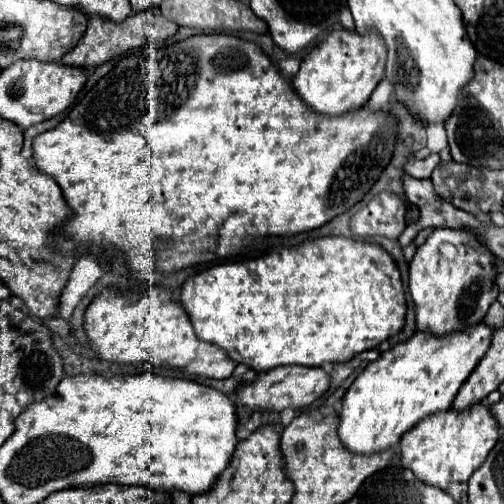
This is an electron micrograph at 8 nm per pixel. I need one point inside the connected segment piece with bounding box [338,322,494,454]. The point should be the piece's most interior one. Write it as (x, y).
(419, 377)

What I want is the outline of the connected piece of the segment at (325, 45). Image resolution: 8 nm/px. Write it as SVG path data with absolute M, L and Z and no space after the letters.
M338 28L306 54L298 74L292 78L292 86L312 110L324 114L344 114L360 110L370 100L376 84L384 78L384 64L386 48L384 40L380 40L376 32L358 34L356 30Z

